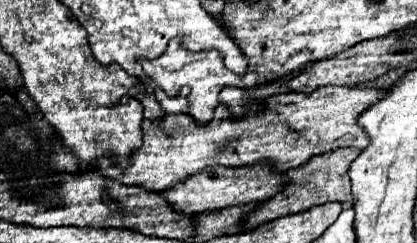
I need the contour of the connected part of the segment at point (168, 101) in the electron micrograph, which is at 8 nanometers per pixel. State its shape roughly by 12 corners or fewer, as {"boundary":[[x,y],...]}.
{"boundary":[[156,94],[158,102],[166,112],[186,112],[188,110],[186,94],[168,98],[166,94]]}

